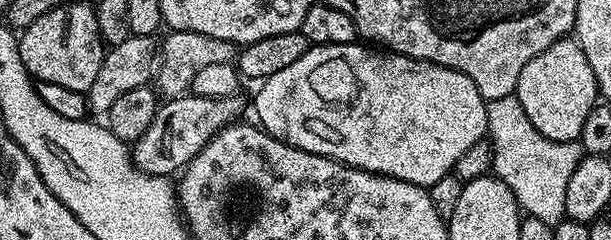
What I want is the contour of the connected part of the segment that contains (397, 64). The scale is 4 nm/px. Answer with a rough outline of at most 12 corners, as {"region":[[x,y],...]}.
{"region":[[363,42],[262,81],[258,127],[426,189],[487,136],[473,78]]}

